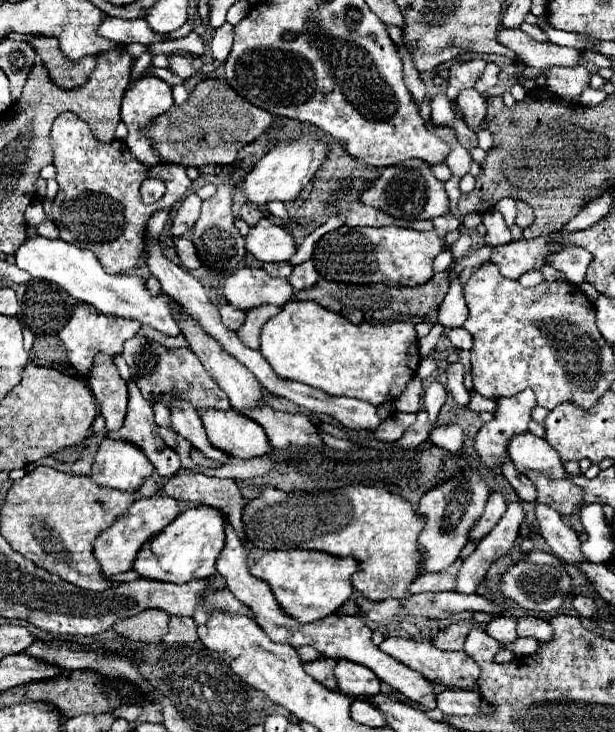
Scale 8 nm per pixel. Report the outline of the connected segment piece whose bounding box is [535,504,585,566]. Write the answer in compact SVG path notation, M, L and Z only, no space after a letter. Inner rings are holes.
M537 504L535 516L539 520L541 534L543 534L545 542L551 546L551 552L555 556L559 556L563 562L573 564L573 566L581 564L585 560L585 556L581 552L581 542L579 542L575 530L571 530L567 524L561 522L561 514L555 514L555 510L551 510L549 506Z

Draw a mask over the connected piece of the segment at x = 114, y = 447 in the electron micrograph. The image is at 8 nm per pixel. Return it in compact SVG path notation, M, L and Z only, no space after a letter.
M103 438L95 456L93 472L97 484L117 490L137 490L145 476L153 474L153 466L139 446L129 440Z

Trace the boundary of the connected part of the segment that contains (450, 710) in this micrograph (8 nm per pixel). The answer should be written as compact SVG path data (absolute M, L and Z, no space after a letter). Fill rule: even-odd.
M441 690L435 694L437 708L449 716L469 716L489 712L483 698L475 690Z

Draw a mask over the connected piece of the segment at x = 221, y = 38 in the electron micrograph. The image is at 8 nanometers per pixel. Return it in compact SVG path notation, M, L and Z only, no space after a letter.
M225 22L221 28L217 28L215 38L211 42L211 52L217 60L225 60L229 56L229 50L233 46L233 26Z

